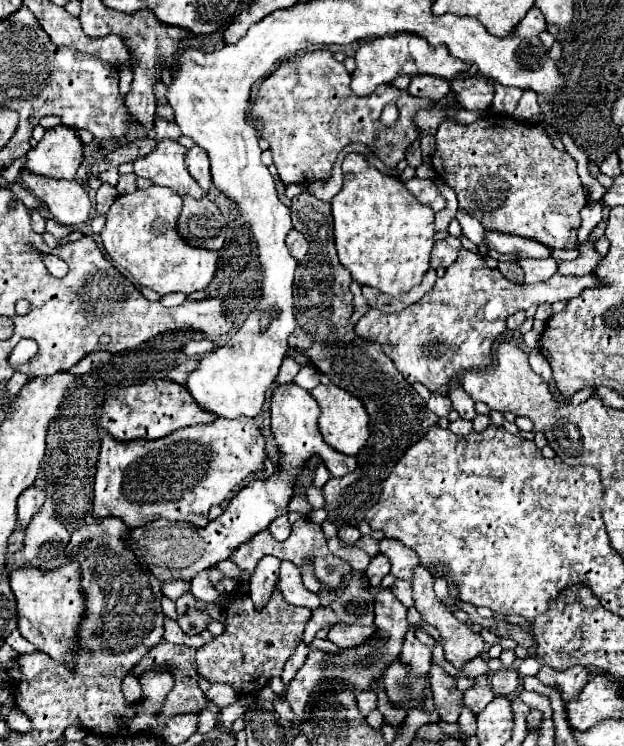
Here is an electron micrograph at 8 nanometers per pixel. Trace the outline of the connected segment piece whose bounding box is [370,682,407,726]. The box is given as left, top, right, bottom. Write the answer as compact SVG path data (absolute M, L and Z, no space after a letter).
M377 682L370 686L370 690L374 691L378 696L378 710L385 716L385 721L393 726L398 726L405 721L407 714L402 709L391 707L388 697L384 689L380 688Z

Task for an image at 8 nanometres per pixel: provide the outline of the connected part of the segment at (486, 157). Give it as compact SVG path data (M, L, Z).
M488 115L482 117L470 125L458 125L450 119L444 119L438 127L436 133L436 151L432 155L432 165L434 171L444 179L444 183L448 183L456 195L458 195L458 203L464 211L468 211L470 215L474 215L486 229L494 229L494 231L502 231L502 233L510 233L510 235L518 235L518 237L526 237L526 239L534 239L550 249L576 249L578 247L578 229L580 229L580 209L588 203L586 201L586 193L582 187L582 181L576 173L576 161L566 153L554 147L552 139L546 135L546 131L540 125L524 125L522 121L516 121L512 117L496 117L496 115Z

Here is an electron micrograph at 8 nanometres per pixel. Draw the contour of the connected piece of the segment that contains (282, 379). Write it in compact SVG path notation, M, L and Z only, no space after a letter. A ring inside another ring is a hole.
M285 357L282 361L276 381L279 384L288 384L293 381L297 373L300 371L301 365L290 357Z

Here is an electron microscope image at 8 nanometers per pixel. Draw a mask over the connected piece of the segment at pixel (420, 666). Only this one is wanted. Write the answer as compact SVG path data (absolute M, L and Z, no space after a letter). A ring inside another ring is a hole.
M410 627L406 631L400 659L404 665L408 665L408 669L412 669L412 675L420 677L420 675L428 673L428 669L430 669L432 649L428 645L424 645L422 641L418 641L414 633L416 633L416 627Z

